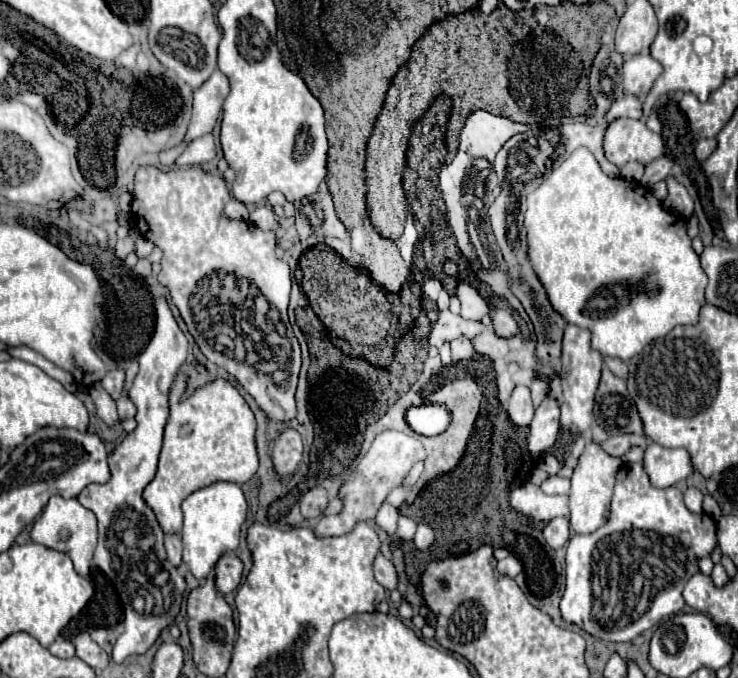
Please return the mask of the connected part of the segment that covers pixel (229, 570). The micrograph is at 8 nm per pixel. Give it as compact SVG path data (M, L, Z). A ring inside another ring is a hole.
M223 554L217 560L217 566L213 568L213 578L215 578L215 588L219 594L233 592L241 584L241 572L243 564L235 554Z

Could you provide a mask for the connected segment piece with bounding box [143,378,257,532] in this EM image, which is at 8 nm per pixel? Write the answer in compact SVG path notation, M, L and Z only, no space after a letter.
M217 378L199 386L189 398L171 408L157 474L143 490L143 498L153 508L163 532L181 530L181 502L191 492L217 480L245 484L257 472L257 422L253 410L229 380Z

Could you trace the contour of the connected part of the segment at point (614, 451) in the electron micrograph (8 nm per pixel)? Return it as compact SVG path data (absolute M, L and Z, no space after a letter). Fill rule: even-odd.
M617 434L617 436L611 436L605 442L601 442L601 446L611 456L623 456L631 446L645 448L647 438L641 436L641 434Z

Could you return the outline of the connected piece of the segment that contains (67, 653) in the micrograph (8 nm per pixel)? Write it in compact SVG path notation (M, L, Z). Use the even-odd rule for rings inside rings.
M55 640L51 646L49 646L49 652L57 658L73 658L75 656L75 646L69 642L69 640Z

